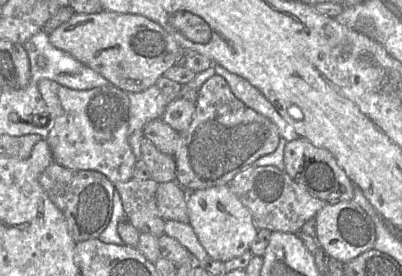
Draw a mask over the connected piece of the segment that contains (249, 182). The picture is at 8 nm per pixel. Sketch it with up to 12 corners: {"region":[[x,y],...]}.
{"region":[[275,166],[228,187],[258,230],[295,234],[326,205]]}

